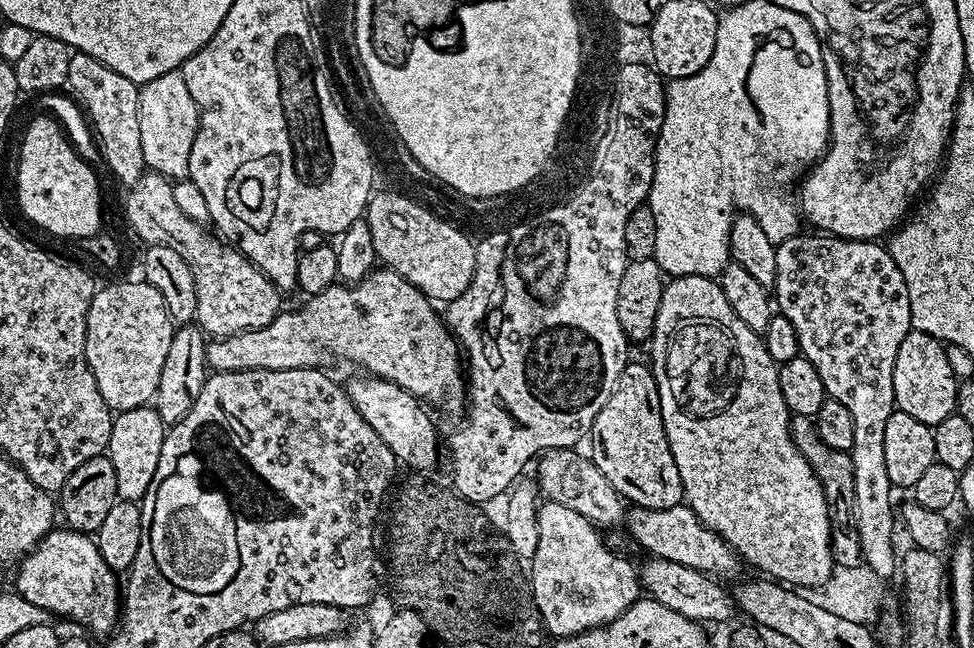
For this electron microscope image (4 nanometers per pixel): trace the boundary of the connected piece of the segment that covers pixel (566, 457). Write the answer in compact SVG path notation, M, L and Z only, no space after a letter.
M549 448L535 461L535 464L535 483L547 499L574 510L574 514L582 514L582 518L597 526L616 524L619 520L621 523L625 519L624 497L618 490L614 490L614 486L610 486L610 478L606 478L606 474L602 474L602 470L598 470L596 463L585 453L583 456L580 450Z

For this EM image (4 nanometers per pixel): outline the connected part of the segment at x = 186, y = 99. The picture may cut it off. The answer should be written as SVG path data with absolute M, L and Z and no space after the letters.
M183 71L167 72L140 88L138 130L142 130L142 154L145 169L172 182L185 179L190 166L190 146L194 146L200 128L200 108L190 98Z

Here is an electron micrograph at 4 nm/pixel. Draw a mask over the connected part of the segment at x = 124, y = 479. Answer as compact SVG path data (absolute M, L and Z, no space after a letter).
M152 406L128 409L113 419L106 455L114 466L114 474L118 474L119 499L143 501L154 478L154 470L158 470L158 454L162 454L165 431L162 418Z

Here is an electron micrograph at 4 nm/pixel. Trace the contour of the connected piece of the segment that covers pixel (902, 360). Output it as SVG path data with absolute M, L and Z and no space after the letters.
M911 331L898 346L898 358L894 362L894 394L899 411L918 418L918 422L934 426L942 418L956 411L955 396L958 381L950 370L945 345L934 336L924 332Z

